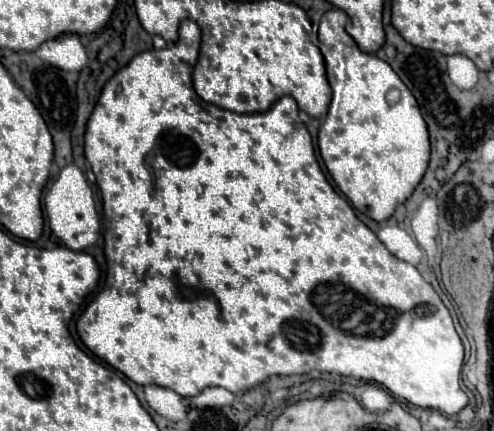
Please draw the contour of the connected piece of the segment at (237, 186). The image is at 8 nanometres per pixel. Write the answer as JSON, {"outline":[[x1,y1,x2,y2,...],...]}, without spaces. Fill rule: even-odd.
{"outline":[[186,19,180,23,180,37,174,45,168,45,166,49,152,49,152,51,144,51,140,55,136,55,136,59,132,59,126,67,122,67,106,85,104,85,104,91,100,93,100,99,88,119,88,125,86,125,86,141,84,141,84,155,88,159,88,163,92,165,92,171,96,175,96,183,102,191,102,201,104,201,104,215,102,215,102,223,104,223,104,255,106,255,106,263,108,263,108,275,106,275,106,289,100,291,94,301,86,307,86,311,78,317,76,321,76,331,80,335,80,339,84,341,84,345,100,359,104,359,106,363,110,363,114,369,118,369,120,373,124,373,130,381,138,383,138,385,148,385,148,383,154,383,154,385,160,385,160,387,168,387,168,389,174,389,178,395,182,397,194,397,198,395,202,389,206,387,226,387,228,391,232,393,242,393,258,383,262,383,266,377,270,375,302,375,302,373,310,373,310,371,320,371,320,373,340,373,340,375,346,375,346,377,354,377,354,379,362,379,362,381,374,381,382,387,386,387,390,393,394,393,396,397,402,397,406,399,408,403,412,405,418,405,418,407,426,407,426,409,436,409,436,411,442,411,446,415,456,415,460,409,466,407,468,403,468,397,466,393,460,389,460,367,462,367,462,359,464,359,464,347,462,347,462,341,454,329,454,323,452,323,452,317,448,313,448,309,444,307,442,299,438,297,438,293,432,289,430,283,426,283,422,279,422,275,418,273,418,269,406,261,400,261,396,259,380,241,378,237,354,215,354,209,348,205,348,201,344,197,340,197,332,185,326,181,318,161,316,161,316,155,314,155,314,147,312,147,312,139,310,139,310,133,306,131,306,125,300,121,298,117,298,105,292,97,282,97,278,99,268,111,264,113,254,113,254,115,244,115,240,117,238,113,232,113,232,111,226,111,226,109,220,109,216,105,210,105,210,103,202,103,202,99,196,95,194,87,190,85,192,83,192,67,196,65,196,59,198,59,198,49,200,49,200,29,198,25,192,21,192,19],[176,275,178,275,178,283,194,293,212,293,212,295,188,295,186,289,182,289,178,283,176,283],[248,277,250,279,260,279,260,295,252,295,252,291,248,291]]}

